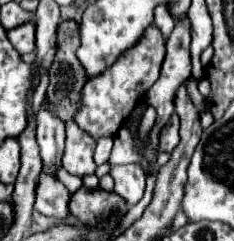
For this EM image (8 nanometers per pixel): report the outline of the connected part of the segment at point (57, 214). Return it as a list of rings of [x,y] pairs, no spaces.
[[[40,174],[34,210],[42,212],[44,216],[64,220],[70,216],[68,206],[70,206],[70,192],[66,190],[66,186],[62,186],[62,182],[58,182],[48,174]]]

